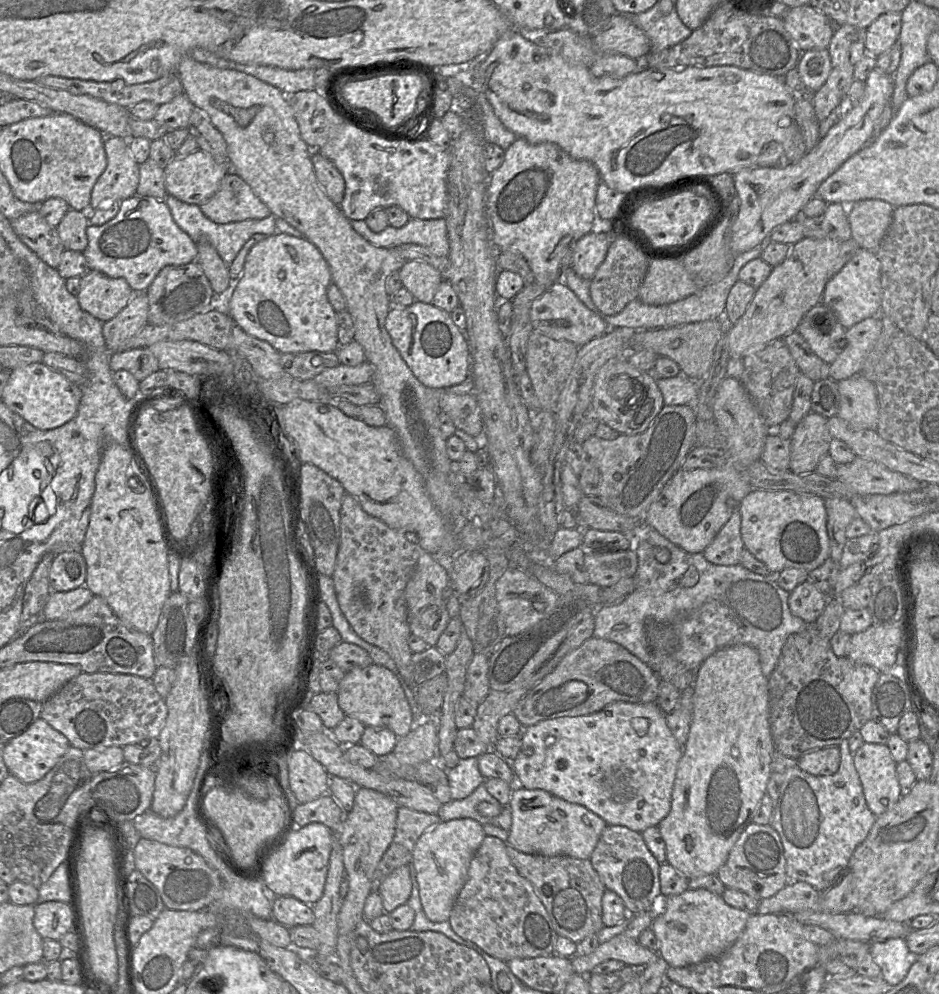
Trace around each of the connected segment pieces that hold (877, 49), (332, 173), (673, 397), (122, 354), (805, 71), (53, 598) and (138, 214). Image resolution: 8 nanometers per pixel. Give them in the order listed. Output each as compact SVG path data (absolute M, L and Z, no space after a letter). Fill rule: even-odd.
M888 12L880 15L866 29L865 48L867 54L879 57L891 49L901 31L902 12Z
M312 150L314 172L326 195L337 205L340 205L345 193L345 180L332 161L319 151Z
M682 373L671 378L657 378L657 386L666 406L695 405L698 398L699 382L685 377Z
M133 348L111 354L109 366L113 372L127 370L138 381L160 370L158 359L149 348Z
M828 48L802 52L797 64L802 82L813 92L823 86L832 68Z
M86 585L65 592L52 591L44 607L43 620L65 619L93 597L94 594Z
M134 196L122 200L117 215L103 225L89 225L88 245L82 252L90 270L112 278L124 278L134 292L146 292L158 273L168 265L196 261L197 244L174 221L165 200Z

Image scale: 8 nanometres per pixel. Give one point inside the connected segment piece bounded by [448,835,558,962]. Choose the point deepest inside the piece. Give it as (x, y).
(497, 909)

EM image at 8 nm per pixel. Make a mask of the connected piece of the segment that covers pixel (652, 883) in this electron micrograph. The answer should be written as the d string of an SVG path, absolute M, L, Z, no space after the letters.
M607 825L590 856L590 862L607 890L620 896L629 915L651 910L660 893L660 863L648 849L643 836L624 826Z

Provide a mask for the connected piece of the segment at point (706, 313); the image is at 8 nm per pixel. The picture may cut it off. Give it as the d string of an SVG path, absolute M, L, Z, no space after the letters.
M756 246L747 252L737 255L733 267L721 281L703 289L699 289L696 293L674 303L653 306L645 304L637 298L628 303L625 308L616 315L600 316L610 326L610 328L630 327L635 328L636 330L671 328L689 323L722 319L725 313L728 294L733 285L739 280L738 275L741 268L749 261L761 258L762 252L762 246Z

